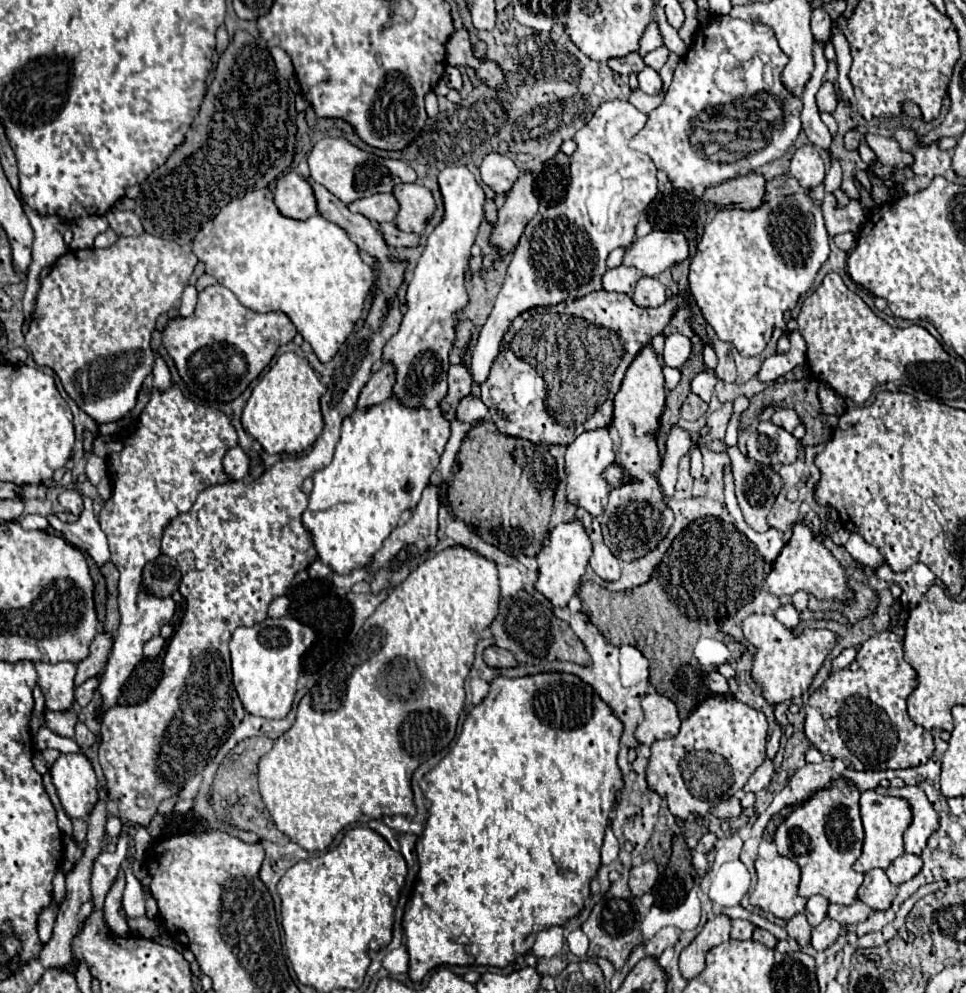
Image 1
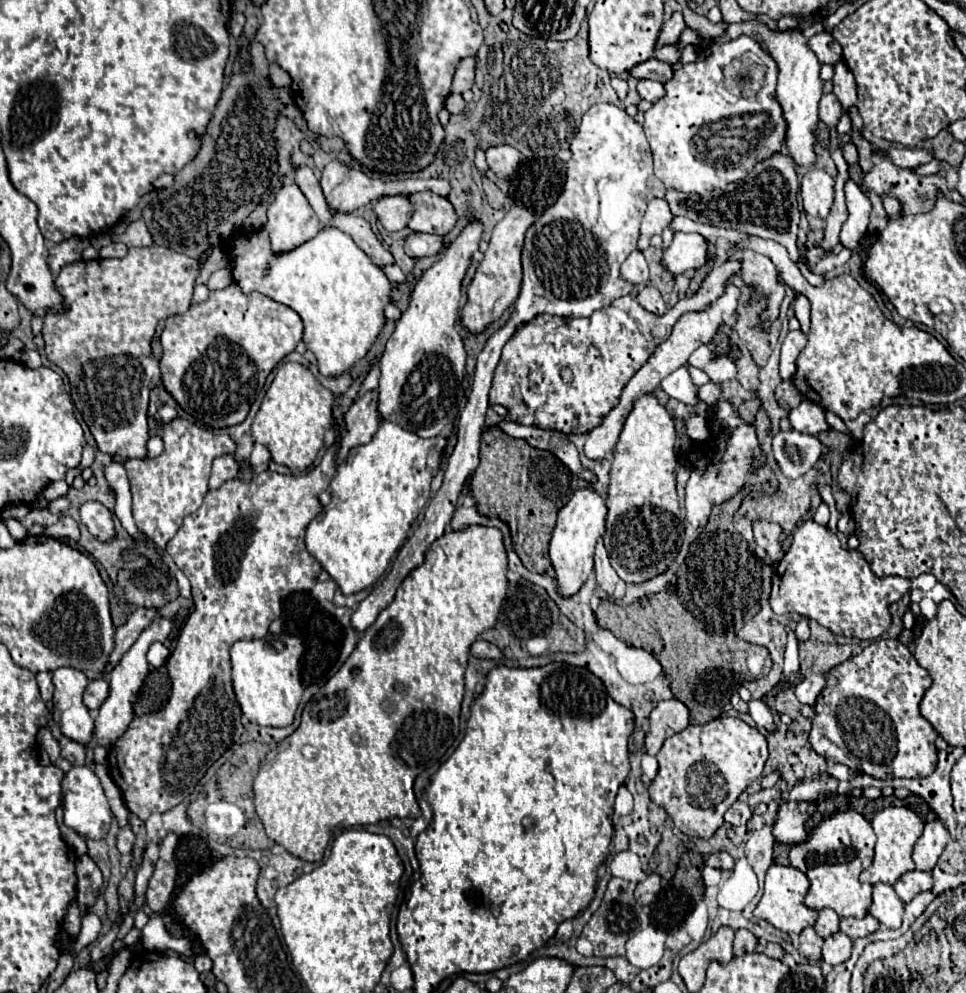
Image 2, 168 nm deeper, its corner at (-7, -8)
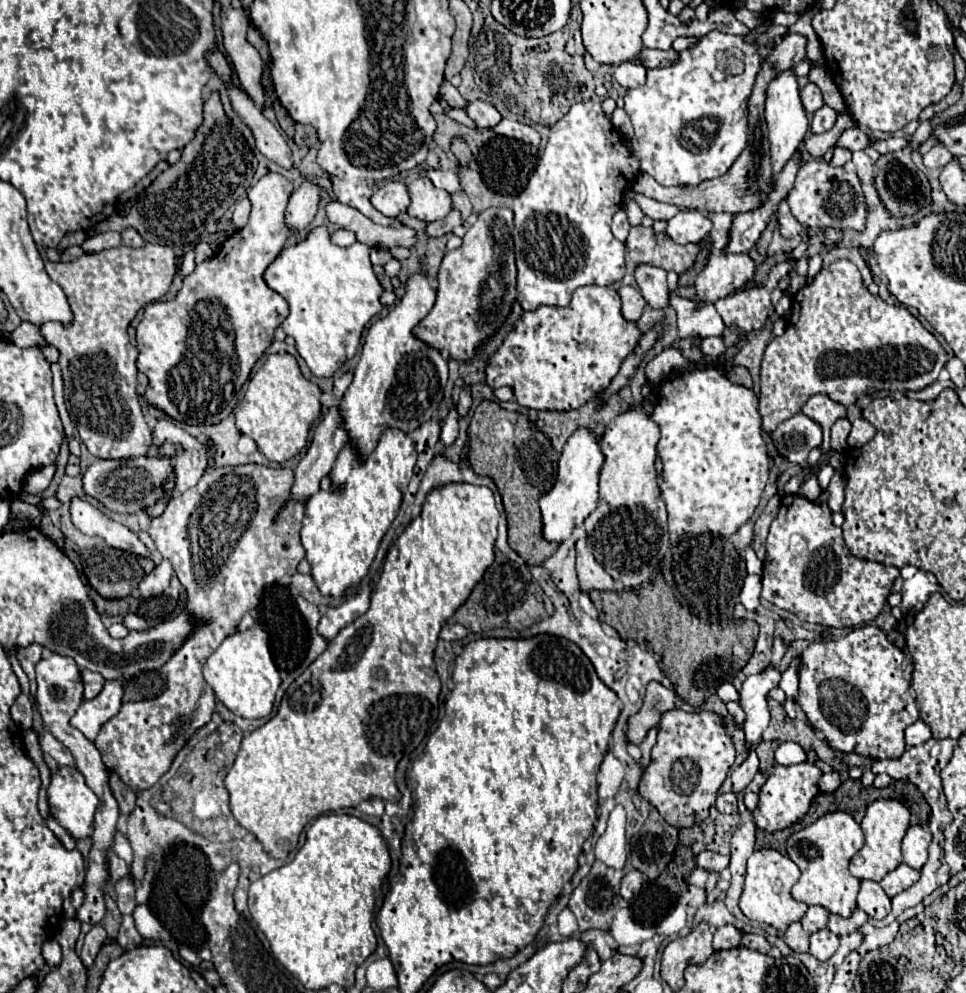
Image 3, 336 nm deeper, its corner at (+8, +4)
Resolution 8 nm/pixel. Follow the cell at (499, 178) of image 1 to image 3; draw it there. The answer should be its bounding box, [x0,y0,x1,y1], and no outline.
[467,100,501,132]

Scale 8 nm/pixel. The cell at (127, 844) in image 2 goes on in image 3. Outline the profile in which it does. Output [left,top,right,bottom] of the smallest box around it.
[111,830,133,864]

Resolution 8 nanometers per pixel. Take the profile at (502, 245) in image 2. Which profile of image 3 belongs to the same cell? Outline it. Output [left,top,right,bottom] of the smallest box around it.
[413,208,517,360]

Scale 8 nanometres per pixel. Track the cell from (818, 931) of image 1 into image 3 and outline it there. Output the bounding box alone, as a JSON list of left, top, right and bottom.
[811,928,839,960]

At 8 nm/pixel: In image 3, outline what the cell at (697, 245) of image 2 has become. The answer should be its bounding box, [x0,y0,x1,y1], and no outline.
[667,210,711,244]

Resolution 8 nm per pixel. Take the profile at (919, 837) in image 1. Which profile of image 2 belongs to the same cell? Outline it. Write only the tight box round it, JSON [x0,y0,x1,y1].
[912,820,950,872]

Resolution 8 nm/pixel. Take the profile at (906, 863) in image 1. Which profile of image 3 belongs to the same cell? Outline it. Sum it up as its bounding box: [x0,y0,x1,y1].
[881,864,919,898]

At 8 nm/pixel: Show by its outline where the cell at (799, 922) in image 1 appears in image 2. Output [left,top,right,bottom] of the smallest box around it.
[798,928,822,962]

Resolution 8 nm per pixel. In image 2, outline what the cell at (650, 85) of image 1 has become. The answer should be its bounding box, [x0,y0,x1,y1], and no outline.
[636,80,664,102]

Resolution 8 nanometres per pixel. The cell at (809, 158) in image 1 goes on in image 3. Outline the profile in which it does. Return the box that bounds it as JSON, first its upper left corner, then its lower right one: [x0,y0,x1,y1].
[787,162,865,230]

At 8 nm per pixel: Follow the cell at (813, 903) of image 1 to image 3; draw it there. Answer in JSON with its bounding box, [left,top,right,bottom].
[801,906,829,934]

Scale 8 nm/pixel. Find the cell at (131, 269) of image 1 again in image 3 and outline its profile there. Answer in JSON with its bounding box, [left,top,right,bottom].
[39,242,177,458]

